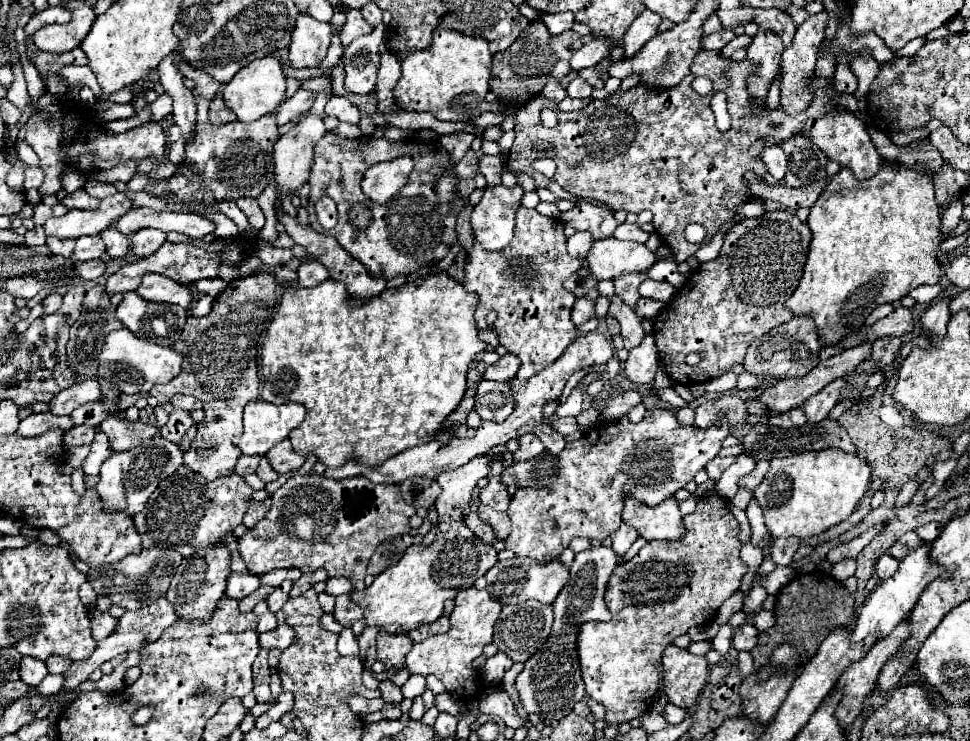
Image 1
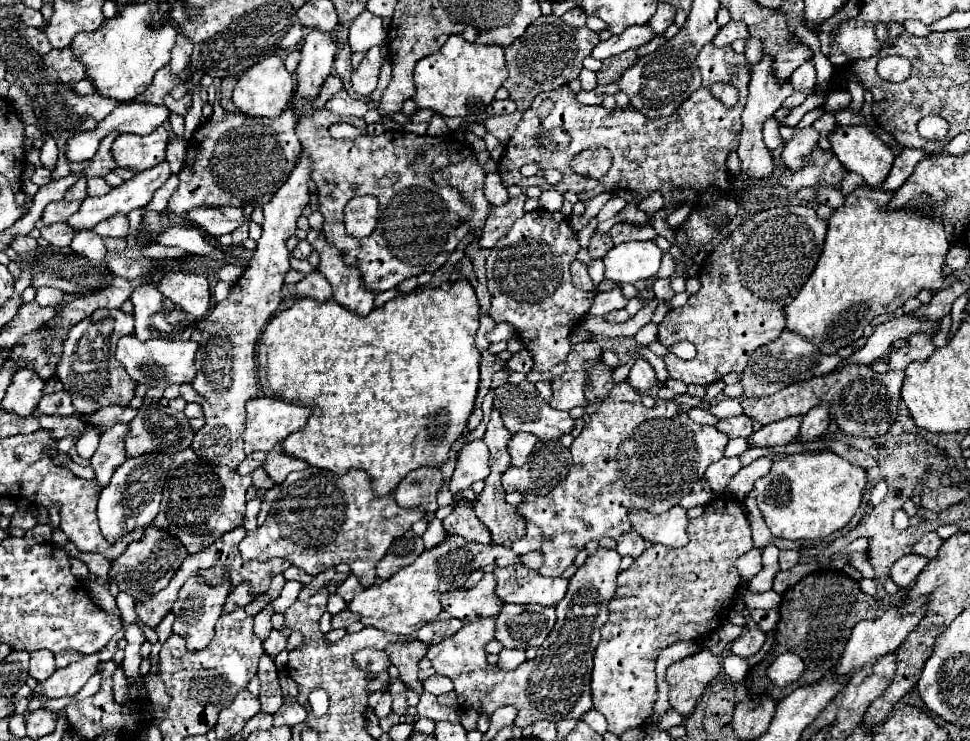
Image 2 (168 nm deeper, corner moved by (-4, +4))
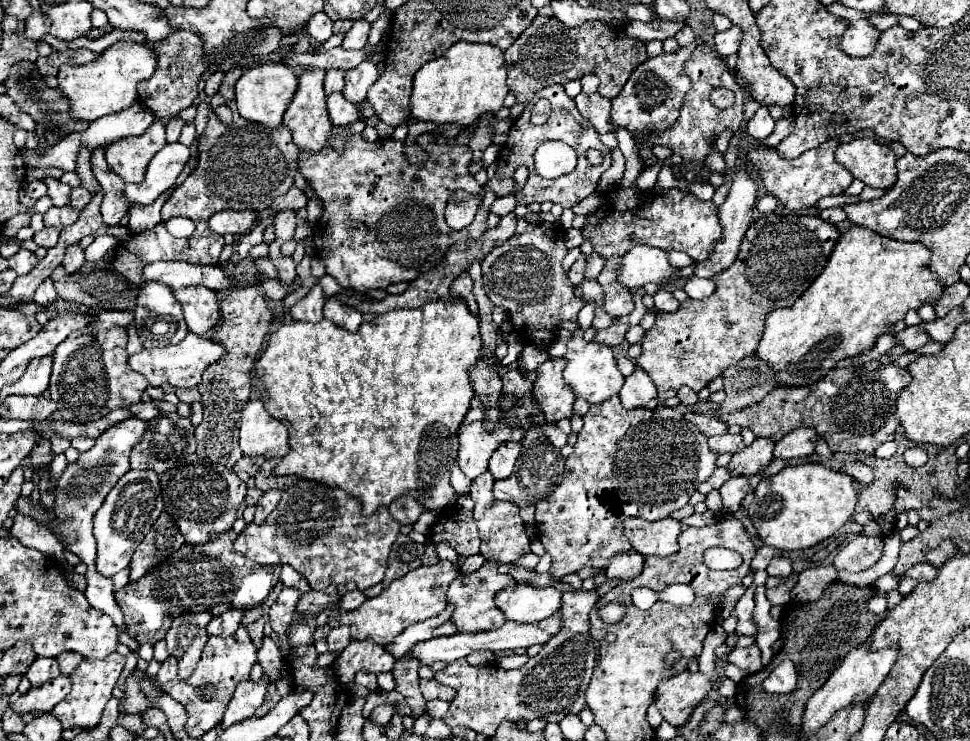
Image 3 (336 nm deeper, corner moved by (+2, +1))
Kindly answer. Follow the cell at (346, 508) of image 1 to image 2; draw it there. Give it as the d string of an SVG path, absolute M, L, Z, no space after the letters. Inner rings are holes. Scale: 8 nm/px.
M308 466L306 470L290 472L290 476L280 484L280 494L274 500L266 522L254 532L246 534L246 538L240 542L240 552L244 560L258 560L258 562L284 558L312 576L324 572L326 568L338 566L340 562L346 562L352 574L360 580L360 584L368 588L374 584L376 578L376 562L386 554L392 540L402 532L410 530L412 524L422 520L424 516L426 512L422 508L400 508L394 500L394 494L386 494L382 498L374 496L372 480L362 470L352 470L346 472L344 476L338 476L330 470Z

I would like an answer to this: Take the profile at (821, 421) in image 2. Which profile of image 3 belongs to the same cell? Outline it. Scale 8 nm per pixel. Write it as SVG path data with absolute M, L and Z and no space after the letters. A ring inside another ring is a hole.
M810 427L794 429L792 433L784 435L780 441L776 441L774 447L774 459L800 459L814 453L818 435Z

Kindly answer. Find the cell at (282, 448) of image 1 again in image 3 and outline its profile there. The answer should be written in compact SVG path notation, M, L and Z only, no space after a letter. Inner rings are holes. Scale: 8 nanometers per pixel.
M266 459L266 461L264 461L264 465L260 467L260 471L258 471L256 477L254 477L258 489L262 489L262 491L286 489L286 487L290 487L292 483L298 481L294 475L288 475L288 477L276 477L276 475L272 475L272 469L274 469L278 463L280 463L280 459Z

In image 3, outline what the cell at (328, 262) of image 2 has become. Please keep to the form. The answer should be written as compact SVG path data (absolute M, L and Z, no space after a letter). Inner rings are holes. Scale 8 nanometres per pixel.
M328 297L328 299L326 299L324 317L330 319L334 325L338 325L338 327L342 327L342 329L348 329L348 331L352 331L352 333L358 331L360 323L362 323L362 315L360 315L356 309L344 305L338 297Z

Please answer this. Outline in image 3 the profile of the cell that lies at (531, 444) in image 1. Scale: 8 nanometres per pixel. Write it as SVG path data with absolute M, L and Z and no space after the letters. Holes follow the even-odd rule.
M502 443L490 457L488 471L494 479L508 479L520 453L520 443Z

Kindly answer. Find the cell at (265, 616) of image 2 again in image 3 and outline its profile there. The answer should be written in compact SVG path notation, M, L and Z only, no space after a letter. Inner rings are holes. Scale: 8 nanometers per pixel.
M264 615L264 617L260 617L258 621L254 621L254 623L246 625L246 631L248 631L248 635L250 635L250 639L252 639L252 643L254 643L254 647L256 647L256 649L262 645L262 637L264 637L262 627L264 627L266 619L268 619L268 617Z

